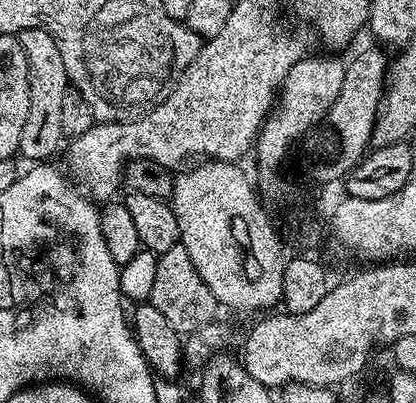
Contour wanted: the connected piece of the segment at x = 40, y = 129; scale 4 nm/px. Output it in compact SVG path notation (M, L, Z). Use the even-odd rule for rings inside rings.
M26 28L24 32L18 33L17 39L21 50L25 50L25 62L29 70L29 118L25 118L25 126L21 130L18 155L31 160L27 162L47 162L65 144L61 134L61 105L69 87L65 58L61 58L61 50L53 34L40 28Z

